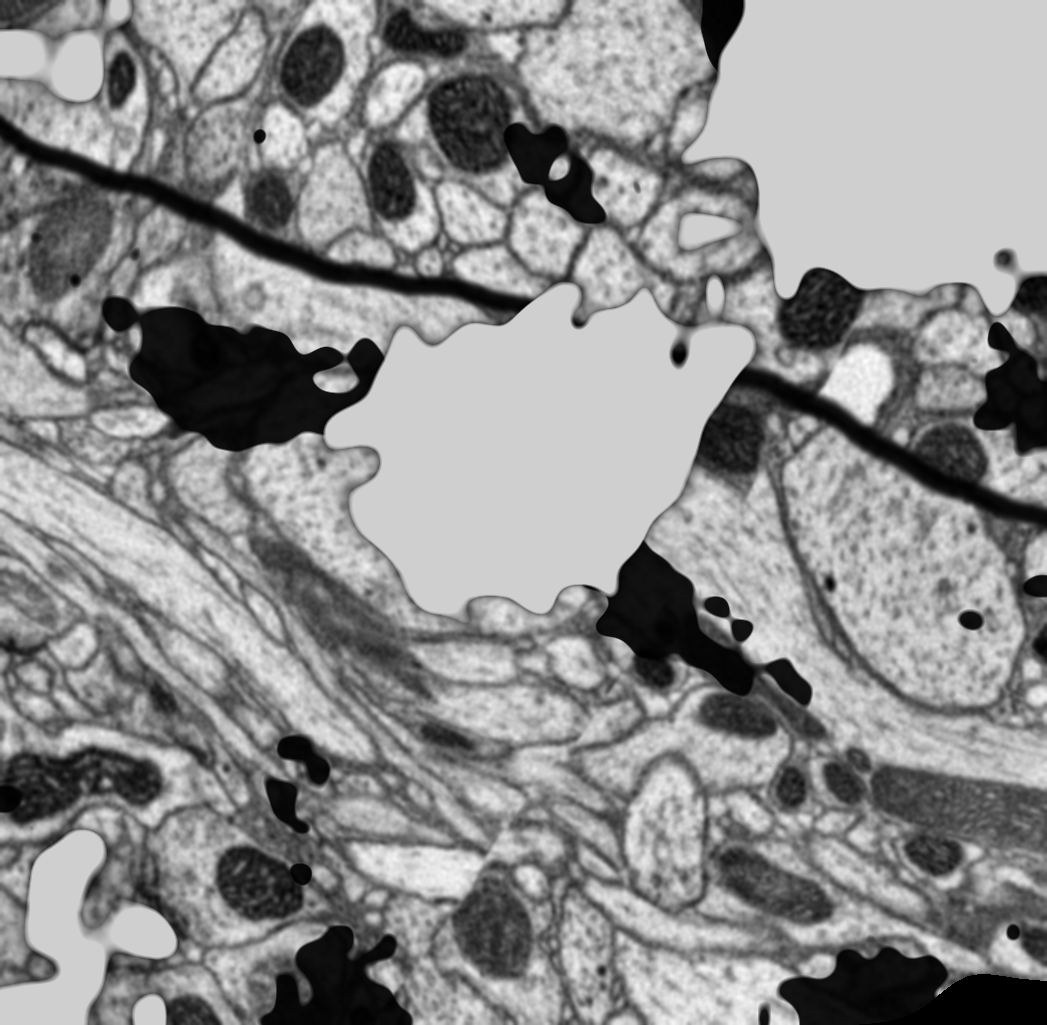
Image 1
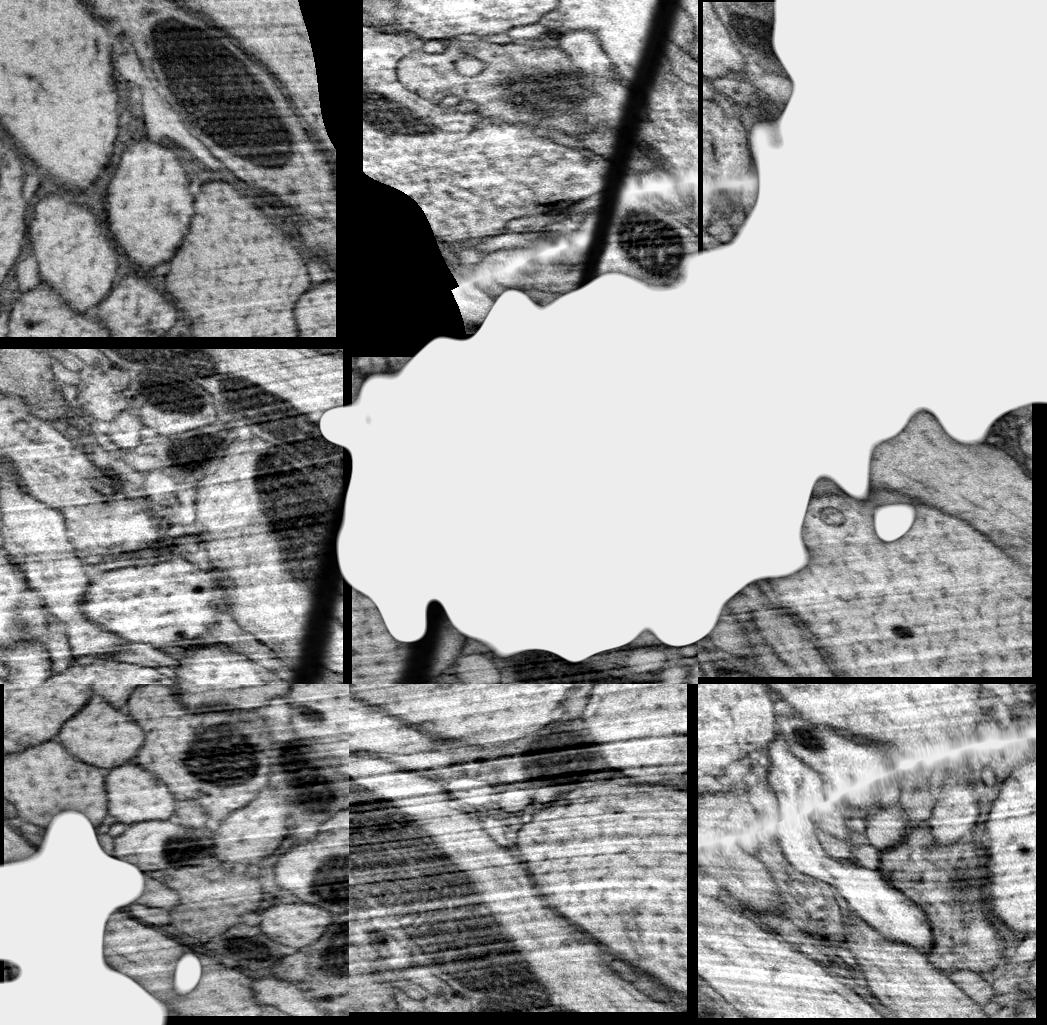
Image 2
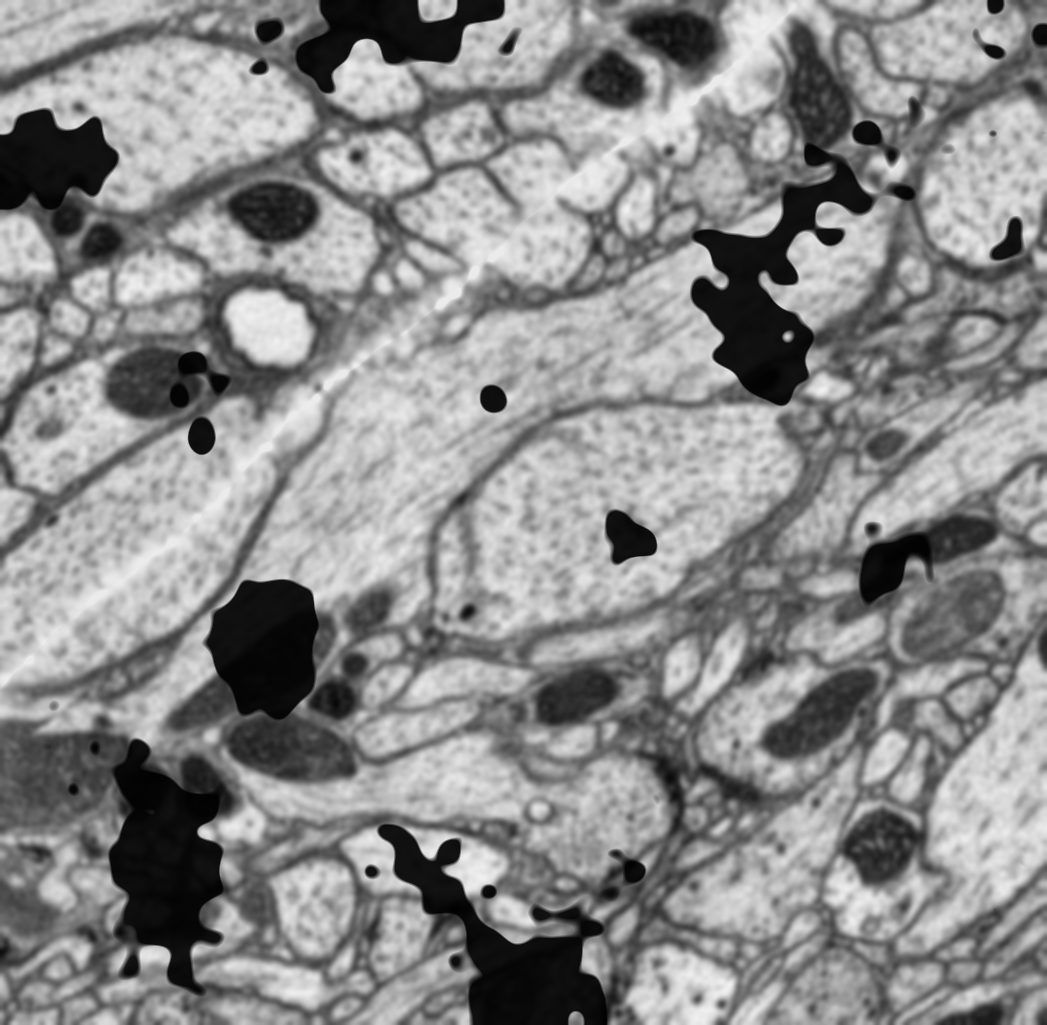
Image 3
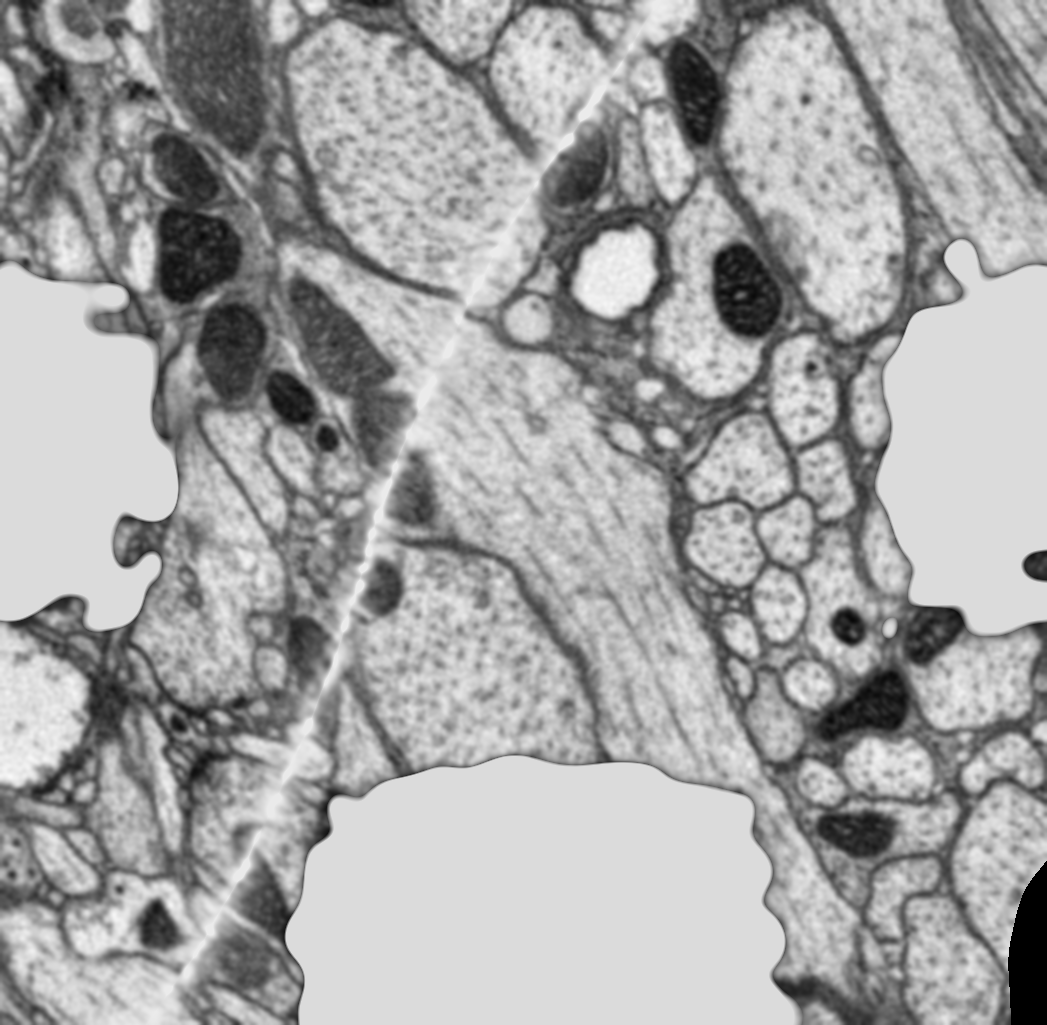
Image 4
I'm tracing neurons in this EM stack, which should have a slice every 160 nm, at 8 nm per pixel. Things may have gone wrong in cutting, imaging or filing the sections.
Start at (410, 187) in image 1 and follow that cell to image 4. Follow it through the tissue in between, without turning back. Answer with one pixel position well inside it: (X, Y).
(739, 634)

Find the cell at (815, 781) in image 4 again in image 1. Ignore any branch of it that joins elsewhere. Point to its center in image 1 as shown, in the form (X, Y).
(281, 137)

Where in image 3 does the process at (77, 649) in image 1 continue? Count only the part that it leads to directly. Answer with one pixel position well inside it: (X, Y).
(931, 679)

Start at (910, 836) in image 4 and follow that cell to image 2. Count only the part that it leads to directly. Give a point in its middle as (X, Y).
(335, 971)

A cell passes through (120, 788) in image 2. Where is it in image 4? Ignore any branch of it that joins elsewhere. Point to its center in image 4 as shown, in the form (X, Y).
(777, 603)

